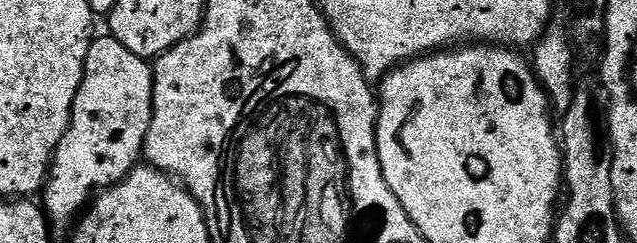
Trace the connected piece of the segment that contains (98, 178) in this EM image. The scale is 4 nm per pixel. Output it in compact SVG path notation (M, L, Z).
M110 34L103 35L93 39L88 51L84 77L74 98L72 121L54 154L48 182L42 189L42 207L53 225L71 225L89 207L93 197L126 179L141 159L144 139L150 130L153 65L145 57L126 50L126 46Z

